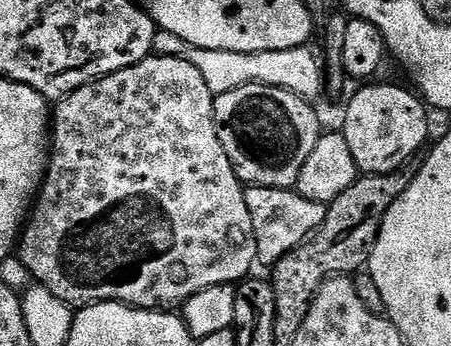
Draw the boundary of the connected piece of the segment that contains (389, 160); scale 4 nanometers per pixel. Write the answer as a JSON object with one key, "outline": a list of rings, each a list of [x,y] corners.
{"outline":[[[378,83],[360,86],[363,88],[348,101],[341,134],[349,141],[353,161],[357,161],[363,175],[394,175],[422,149],[427,139],[428,112],[419,111],[420,100],[410,90]]]}

